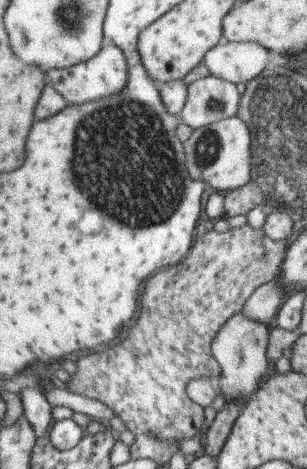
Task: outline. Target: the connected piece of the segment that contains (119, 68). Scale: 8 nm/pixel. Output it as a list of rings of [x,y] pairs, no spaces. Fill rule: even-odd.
[[[116,44],[104,47],[98,56],[88,62],[54,71],[50,77],[54,78],[53,86],[67,98],[69,104],[86,104],[120,94],[128,88],[128,84],[131,82],[128,57],[124,49]]]

